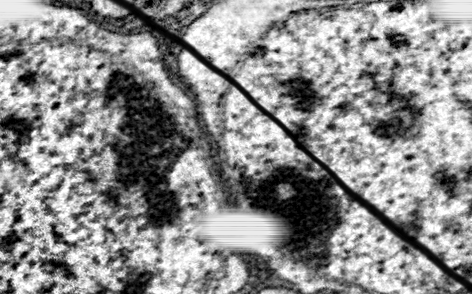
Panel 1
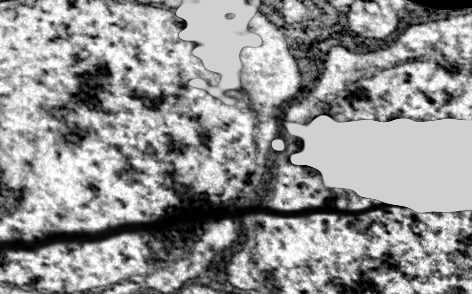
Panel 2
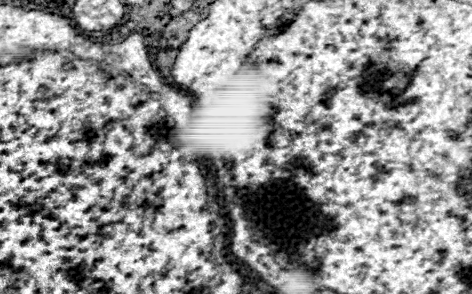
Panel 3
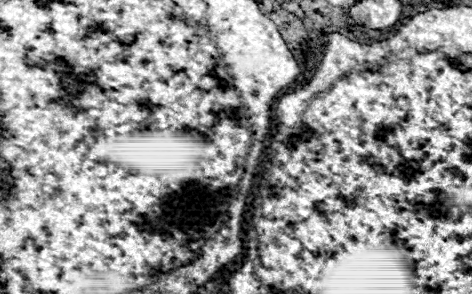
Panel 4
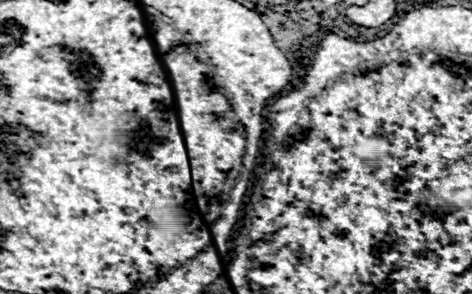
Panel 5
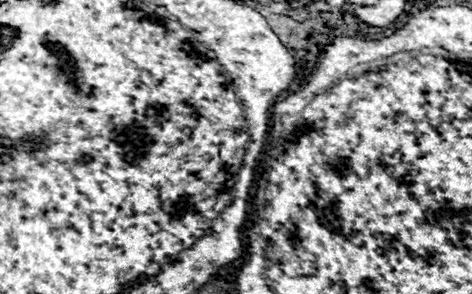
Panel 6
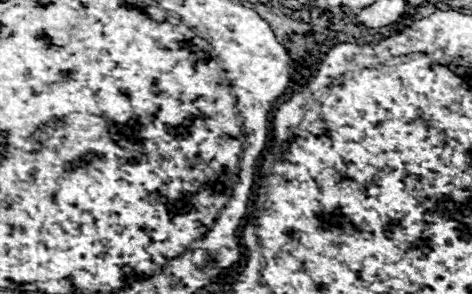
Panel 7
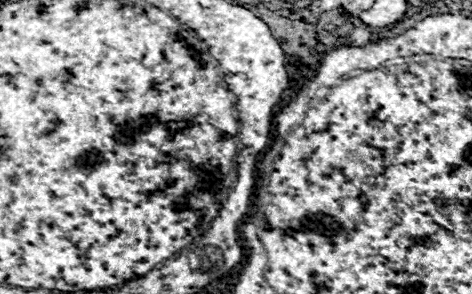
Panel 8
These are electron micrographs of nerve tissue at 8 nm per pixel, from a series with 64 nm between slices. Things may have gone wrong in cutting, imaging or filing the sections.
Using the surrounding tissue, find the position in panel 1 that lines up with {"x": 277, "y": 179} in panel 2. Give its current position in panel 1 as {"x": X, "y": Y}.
{"x": 206, "y": 160}

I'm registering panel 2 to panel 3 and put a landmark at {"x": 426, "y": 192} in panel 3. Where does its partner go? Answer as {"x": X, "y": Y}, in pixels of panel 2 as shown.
{"x": 49, "y": 210}

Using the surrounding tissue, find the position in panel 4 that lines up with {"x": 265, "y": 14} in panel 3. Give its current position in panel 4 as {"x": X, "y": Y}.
{"x": 206, "y": 14}

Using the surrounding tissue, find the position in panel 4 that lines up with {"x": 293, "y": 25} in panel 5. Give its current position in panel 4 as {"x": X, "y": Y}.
{"x": 299, "y": 24}

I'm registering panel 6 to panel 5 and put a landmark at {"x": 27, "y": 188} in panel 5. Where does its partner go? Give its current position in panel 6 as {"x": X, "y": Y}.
{"x": 19, "y": 190}

